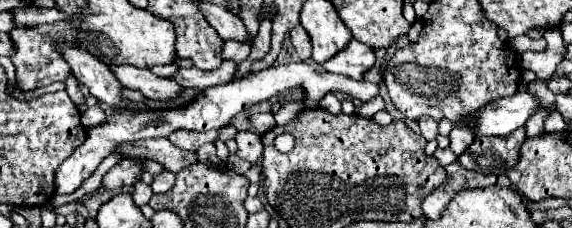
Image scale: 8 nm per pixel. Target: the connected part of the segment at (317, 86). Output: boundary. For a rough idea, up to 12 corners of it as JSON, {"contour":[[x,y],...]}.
{"contour":[[274,65],[206,89],[182,109],[118,113],[56,169],[70,195],[122,141],[210,131],[290,87],[370,101],[378,85]]}

